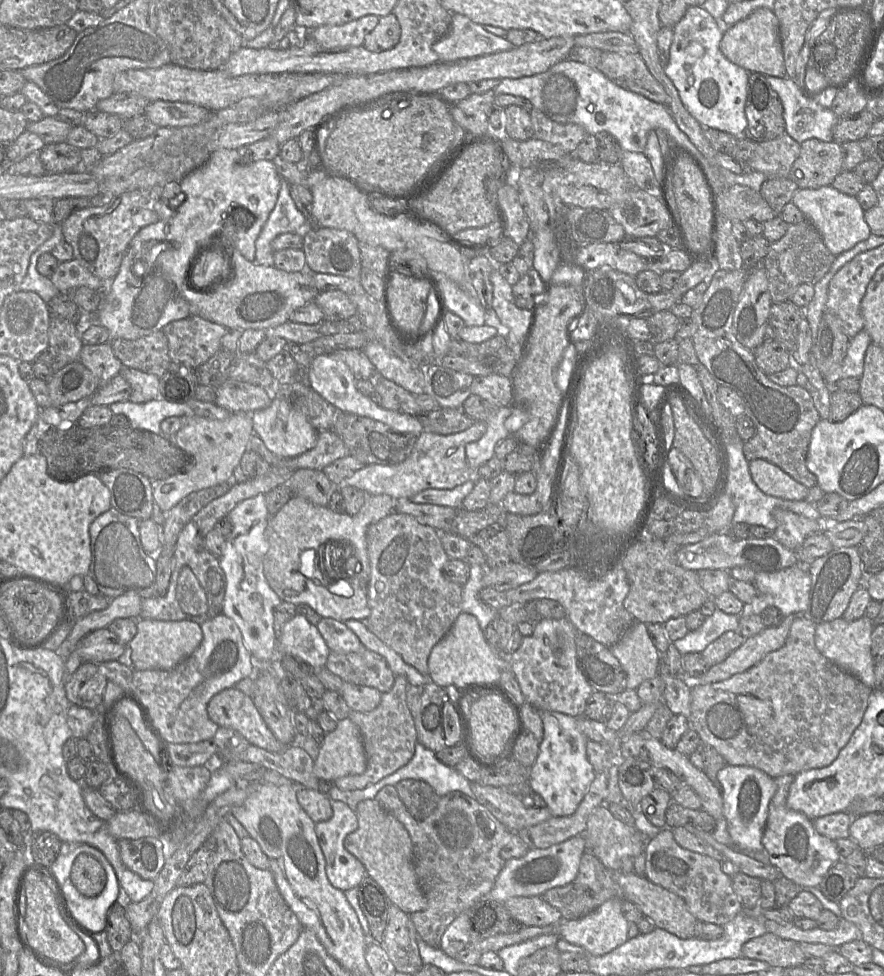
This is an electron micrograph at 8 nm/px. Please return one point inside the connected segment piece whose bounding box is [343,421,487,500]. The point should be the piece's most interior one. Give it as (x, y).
(437, 461)

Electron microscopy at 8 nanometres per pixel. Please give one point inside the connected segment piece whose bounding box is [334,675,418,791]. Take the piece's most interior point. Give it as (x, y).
(388, 732)

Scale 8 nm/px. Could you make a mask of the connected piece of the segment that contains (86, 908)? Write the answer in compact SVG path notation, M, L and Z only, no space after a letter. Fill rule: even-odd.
M82 846L78 854L88 853L102 865L106 874L106 885L102 893L95 898L86 898L74 887L70 879L60 884L67 906L74 918L92 933L102 932L106 926L106 913L120 895L120 886L116 874L107 858L103 858L94 848Z

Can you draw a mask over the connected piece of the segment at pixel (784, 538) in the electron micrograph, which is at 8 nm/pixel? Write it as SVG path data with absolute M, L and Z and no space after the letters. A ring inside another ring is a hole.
M775 508L772 516L777 523L773 538L790 550L796 550L804 541L822 532L824 522L797 515L791 511Z

